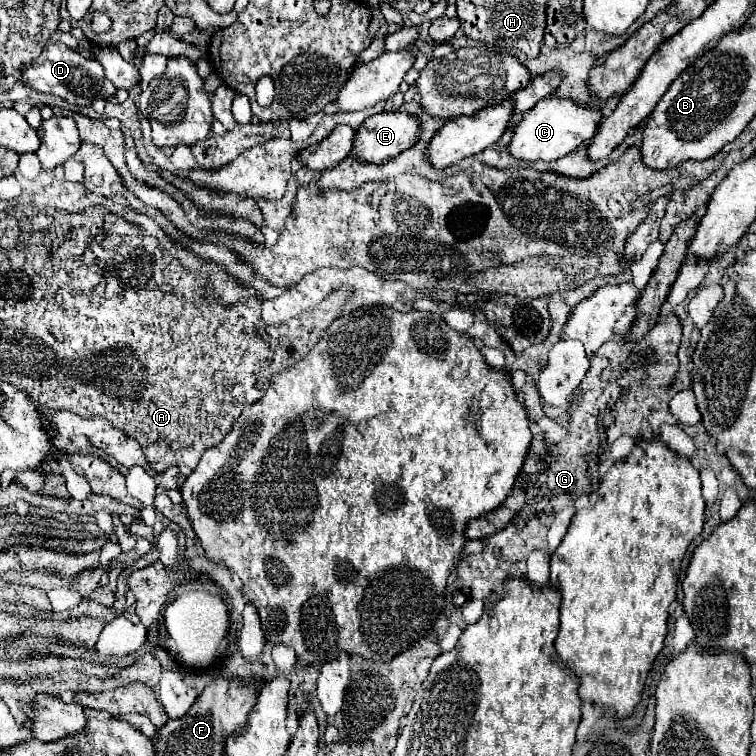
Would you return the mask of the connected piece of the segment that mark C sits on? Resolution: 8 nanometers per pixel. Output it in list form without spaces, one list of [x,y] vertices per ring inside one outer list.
[[[545,97],[523,115],[519,125],[515,125],[509,151],[515,159],[521,159],[521,161],[561,159],[567,153],[575,151],[581,143],[591,141],[591,137],[597,133],[599,121],[601,121],[601,111],[597,109],[579,105],[577,101],[571,101],[567,97]]]

